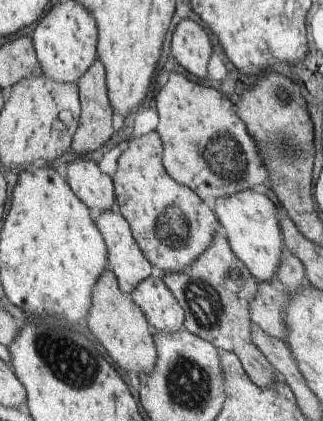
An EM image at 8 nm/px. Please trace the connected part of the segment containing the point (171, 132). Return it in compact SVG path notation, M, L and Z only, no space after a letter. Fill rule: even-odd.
M171 72L166 84L156 94L156 107L159 117L157 130L165 146L166 170L178 182L194 189L208 206L213 207L218 197L237 193L239 190L255 189L257 185L270 185L268 171L258 156L255 142L247 133L242 118L235 113L236 101L227 97L227 93L219 93L219 89L211 89L211 85L195 83L187 79L183 73Z

